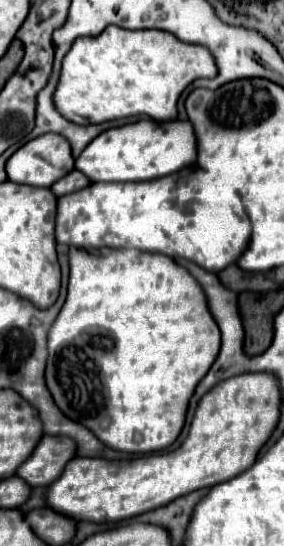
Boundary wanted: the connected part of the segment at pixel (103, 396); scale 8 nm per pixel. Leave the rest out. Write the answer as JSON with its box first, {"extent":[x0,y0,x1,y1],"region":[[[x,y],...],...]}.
{"extent":[46,247,220,453],"region":[[[70,247],[68,253],[70,265],[70,281],[68,281],[68,295],[66,301],[48,331],[48,361],[46,361],[46,387],[56,403],[56,407],[72,421],[88,427],[106,447],[124,451],[124,453],[150,453],[160,451],[176,441],[182,431],[184,415],[188,407],[188,399],[192,397],[200,379],[208,373],[210,365],[214,363],[220,351],[220,333],[214,325],[206,309],[206,297],[202,297],[202,289],[194,277],[180,265],[176,265],[170,257],[160,253],[140,253],[134,249],[98,249],[98,251],[84,251]]]}

